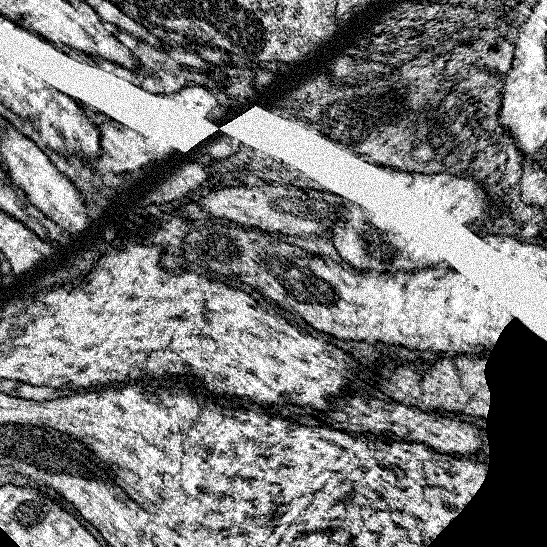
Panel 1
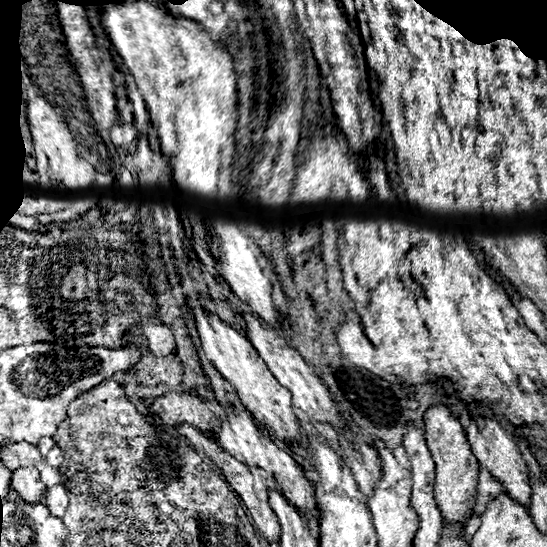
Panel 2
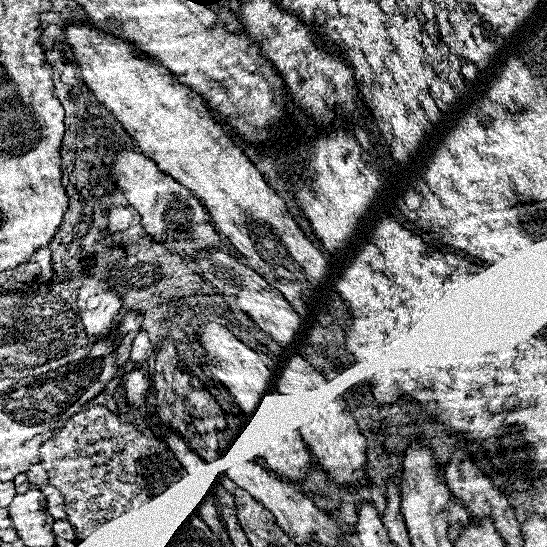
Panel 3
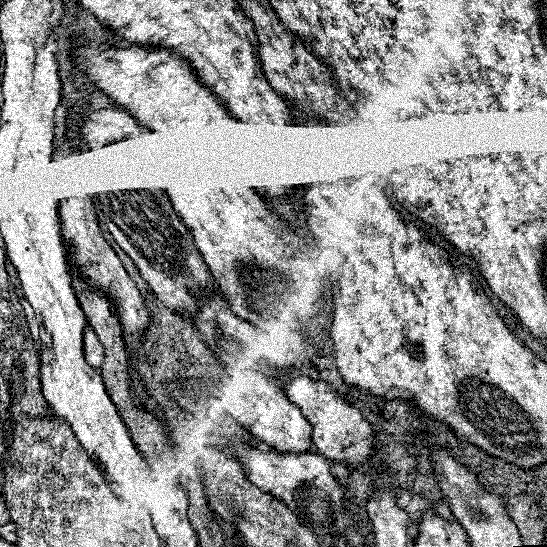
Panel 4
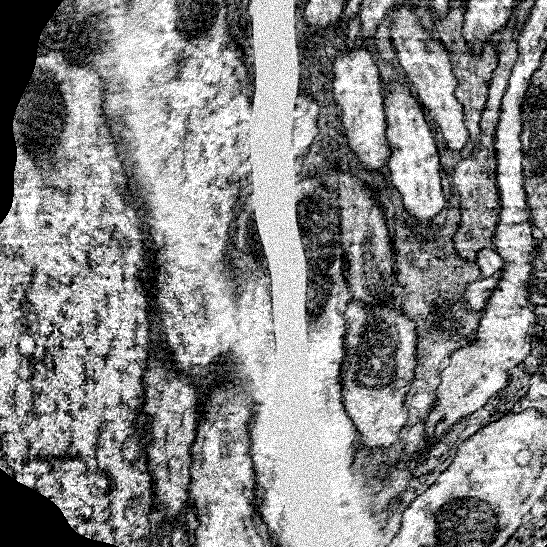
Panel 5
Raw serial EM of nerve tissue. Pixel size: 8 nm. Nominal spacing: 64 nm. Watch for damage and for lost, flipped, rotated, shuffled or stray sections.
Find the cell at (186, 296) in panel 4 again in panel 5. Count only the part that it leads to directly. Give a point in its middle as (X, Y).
(380, 343)

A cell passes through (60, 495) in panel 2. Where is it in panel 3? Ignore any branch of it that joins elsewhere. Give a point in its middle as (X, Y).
(63, 529)

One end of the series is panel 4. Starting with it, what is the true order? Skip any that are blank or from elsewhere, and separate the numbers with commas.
4, 5, 3, 1, 2

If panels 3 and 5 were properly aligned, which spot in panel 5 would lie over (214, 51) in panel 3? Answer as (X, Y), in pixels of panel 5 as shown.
(216, 517)

